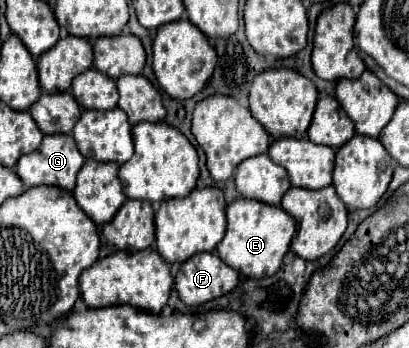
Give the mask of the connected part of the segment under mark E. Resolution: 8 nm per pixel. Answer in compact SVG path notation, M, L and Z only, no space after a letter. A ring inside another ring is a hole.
M236 198L232 204L228 204L226 220L228 230L216 248L218 256L248 278L274 276L274 272L278 272L278 268L282 266L284 254L290 248L290 240L296 232L296 220L280 206L262 204L248 198Z

